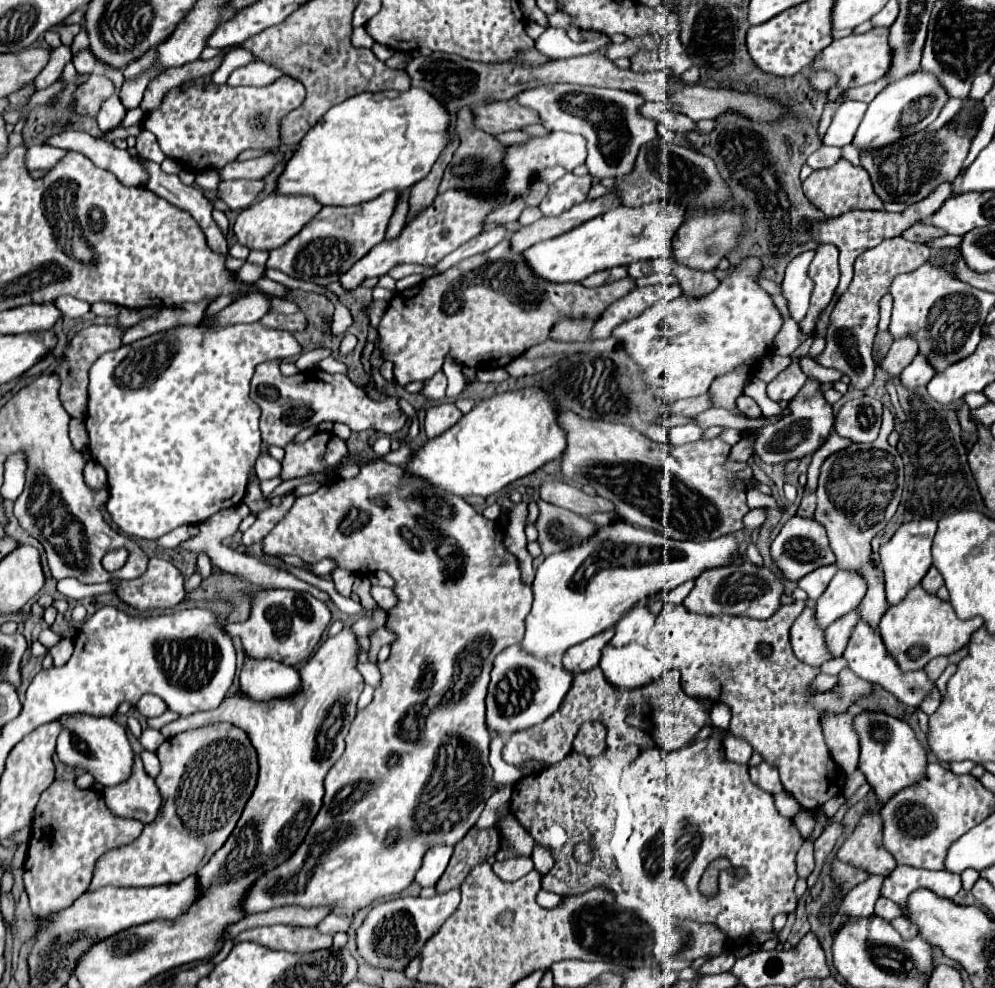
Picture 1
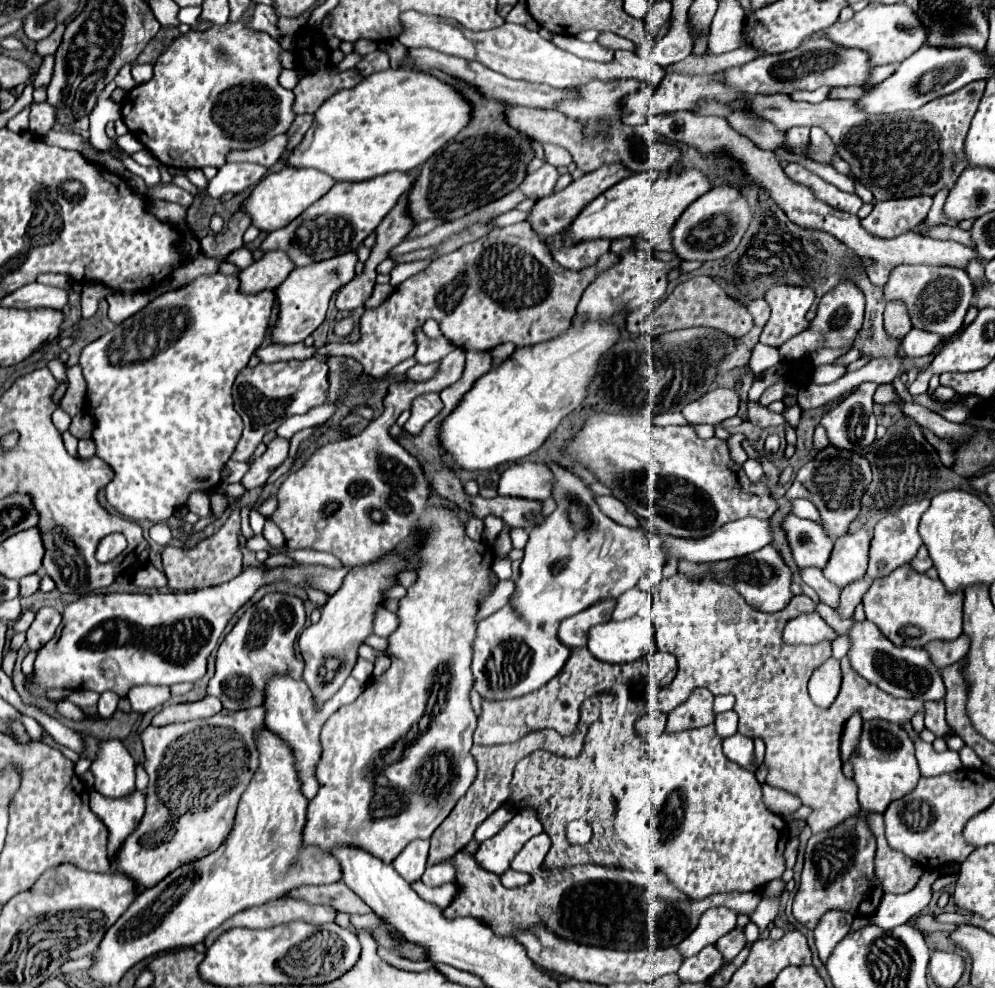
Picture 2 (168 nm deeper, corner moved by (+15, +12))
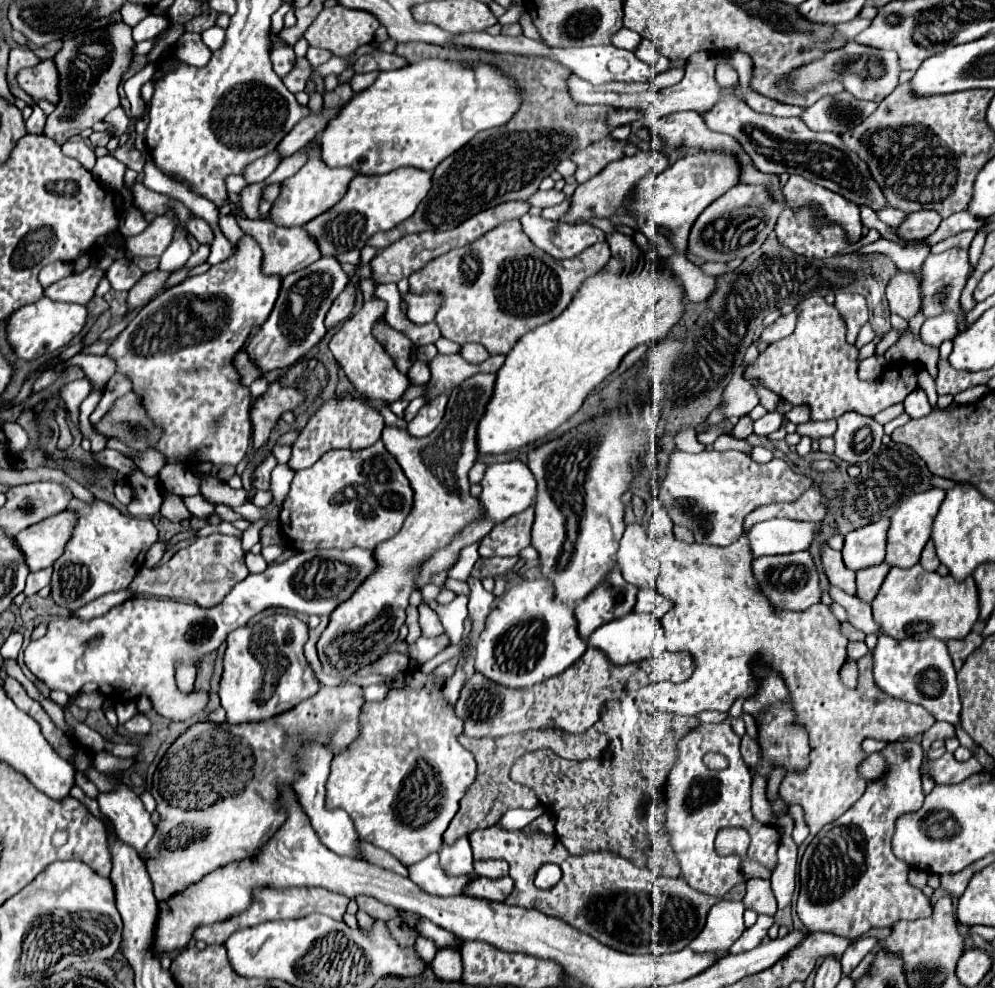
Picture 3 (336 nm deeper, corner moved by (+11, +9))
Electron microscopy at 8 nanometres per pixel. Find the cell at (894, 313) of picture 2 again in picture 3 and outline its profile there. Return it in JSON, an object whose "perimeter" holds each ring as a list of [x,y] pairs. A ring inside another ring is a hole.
{"perimeter":[[[898,271],[886,285],[886,299],[892,313],[910,319],[922,303],[920,281],[910,271]]]}

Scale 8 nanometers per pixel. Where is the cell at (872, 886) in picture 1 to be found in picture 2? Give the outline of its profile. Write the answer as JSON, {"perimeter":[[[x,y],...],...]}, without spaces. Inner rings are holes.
{"perimeter":[[[830,910],[818,920],[814,928],[814,938],[816,938],[816,948],[822,962],[828,958],[828,952],[832,952],[832,948],[842,940],[844,932],[848,932],[848,928],[852,926],[852,920],[854,920],[854,914],[848,910]]]}

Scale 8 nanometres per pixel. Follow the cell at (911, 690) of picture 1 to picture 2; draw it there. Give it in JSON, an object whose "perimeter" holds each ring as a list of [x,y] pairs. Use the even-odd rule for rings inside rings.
{"perimeter":[[[854,620],[852,628],[846,634],[850,638],[850,666],[864,676],[870,684],[896,698],[920,698],[920,700],[940,700],[944,698],[944,682],[934,664],[930,664],[928,654],[922,648],[904,648],[894,646],[886,636],[868,620]]]}

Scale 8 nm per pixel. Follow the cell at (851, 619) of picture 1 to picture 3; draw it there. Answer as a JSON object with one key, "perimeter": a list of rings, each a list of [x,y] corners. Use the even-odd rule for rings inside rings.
{"perimeter":[[[886,561],[878,563],[876,567],[860,569],[860,571],[856,573],[858,599],[864,599],[866,603],[870,603],[870,601],[876,597],[876,593],[878,593],[878,589],[880,589],[884,577],[888,575],[888,571],[890,571],[890,565],[888,565]]]}

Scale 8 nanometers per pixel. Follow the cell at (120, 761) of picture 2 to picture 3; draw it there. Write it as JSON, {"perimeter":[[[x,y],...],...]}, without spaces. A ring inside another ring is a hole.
{"perimeter":[[[118,781],[118,791],[98,795],[100,811],[112,821],[116,837],[134,847],[142,861],[146,861],[146,845],[152,839],[156,827],[150,821],[150,813],[144,809],[140,797]]]}

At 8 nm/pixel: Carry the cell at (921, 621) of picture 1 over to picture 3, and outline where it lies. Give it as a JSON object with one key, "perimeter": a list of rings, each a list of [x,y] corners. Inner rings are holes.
{"perimeter":[[[920,563],[908,569],[892,567],[872,601],[872,613],[882,627],[882,633],[894,639],[964,639],[978,621],[978,611],[978,589],[972,577],[956,581],[952,575],[942,577],[924,571]]]}

